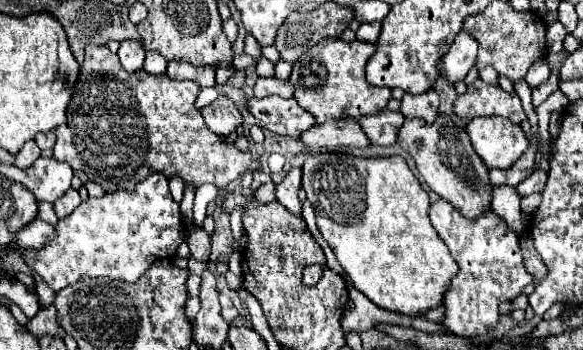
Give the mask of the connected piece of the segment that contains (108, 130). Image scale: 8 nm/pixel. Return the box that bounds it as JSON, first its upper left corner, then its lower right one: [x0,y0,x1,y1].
[53,44,251,192]

